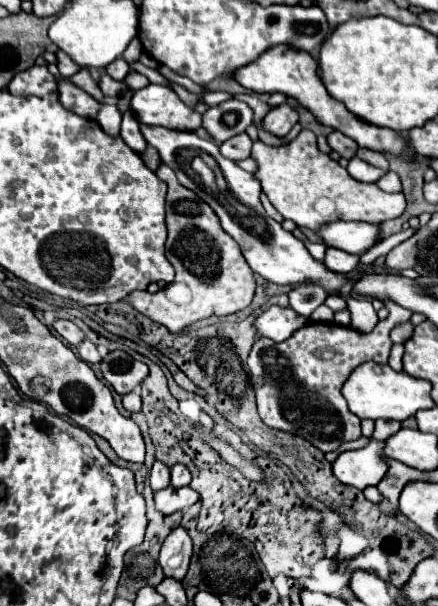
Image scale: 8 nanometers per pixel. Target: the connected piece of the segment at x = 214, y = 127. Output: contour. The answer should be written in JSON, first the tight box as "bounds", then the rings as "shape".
{"bounds":[202,99,254,143],"shape":[[[228,99],[216,107],[210,107],[202,115],[202,127],[218,141],[224,143],[226,139],[246,131],[248,125],[254,121],[254,111],[236,99]]]}

